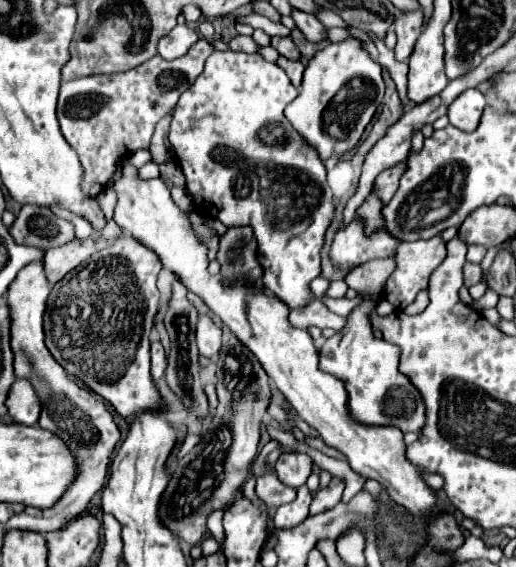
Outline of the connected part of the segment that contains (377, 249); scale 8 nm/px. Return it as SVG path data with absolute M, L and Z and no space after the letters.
M353 220L349 228L343 228L335 234L331 246L331 262L333 266L347 274L363 262L375 258L393 258L399 242L387 230L375 230L365 234L365 222Z

